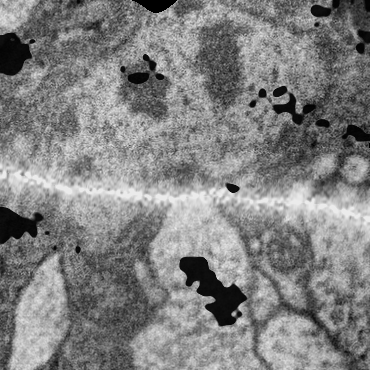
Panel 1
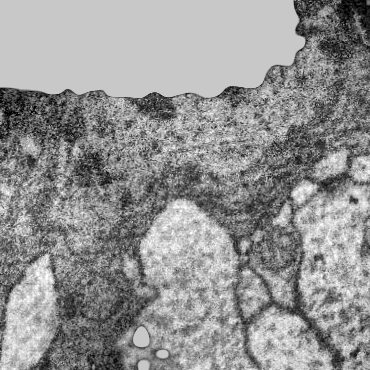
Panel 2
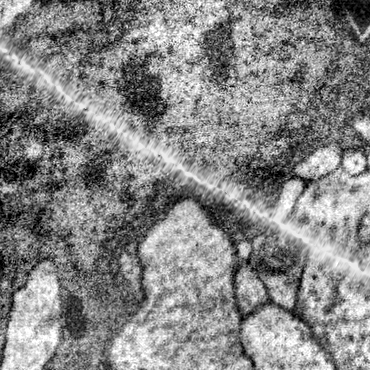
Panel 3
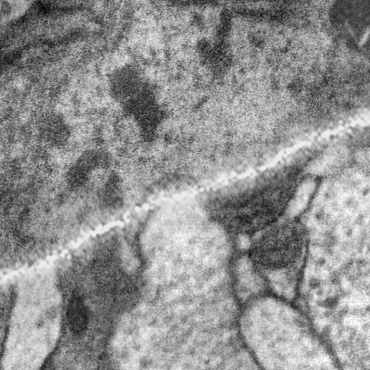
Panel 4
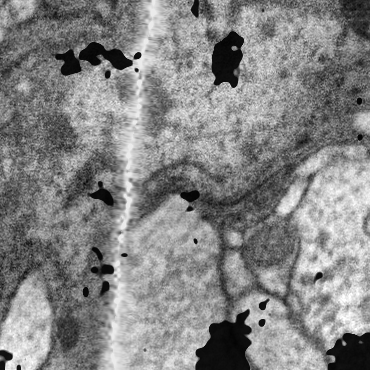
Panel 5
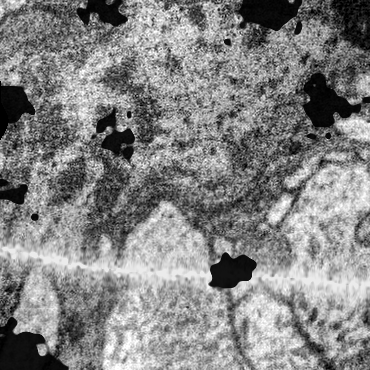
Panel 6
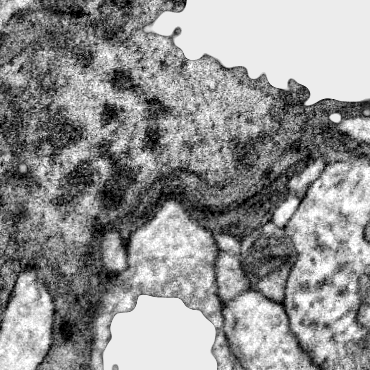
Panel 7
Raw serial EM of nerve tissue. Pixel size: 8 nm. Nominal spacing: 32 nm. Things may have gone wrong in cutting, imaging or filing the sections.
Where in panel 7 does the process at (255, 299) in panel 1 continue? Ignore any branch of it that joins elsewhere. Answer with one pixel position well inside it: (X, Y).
(231, 281)

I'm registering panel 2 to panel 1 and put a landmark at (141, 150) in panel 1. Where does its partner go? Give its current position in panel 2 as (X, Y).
(149, 151)

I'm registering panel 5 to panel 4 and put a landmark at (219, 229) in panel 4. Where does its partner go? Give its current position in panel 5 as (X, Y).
(212, 227)

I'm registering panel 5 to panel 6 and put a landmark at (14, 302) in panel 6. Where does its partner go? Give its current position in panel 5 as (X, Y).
(6, 309)

